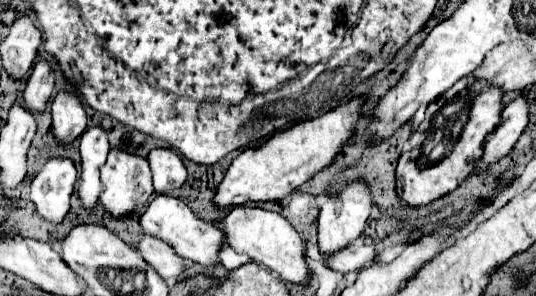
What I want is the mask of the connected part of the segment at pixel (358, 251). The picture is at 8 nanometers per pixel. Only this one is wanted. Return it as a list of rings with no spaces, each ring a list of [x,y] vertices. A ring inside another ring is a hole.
[[[357,242],[357,244],[351,244],[349,248],[345,248],[345,252],[337,252],[337,256],[333,256],[333,260],[325,260],[325,262],[335,272],[347,274],[347,272],[363,270],[365,266],[373,266],[377,262],[377,250],[375,250],[375,246]]]

